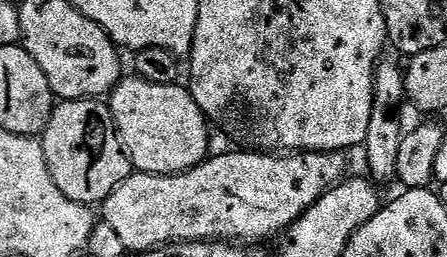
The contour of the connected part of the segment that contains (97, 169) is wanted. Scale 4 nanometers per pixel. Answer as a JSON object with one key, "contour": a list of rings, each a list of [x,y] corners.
{"contour":[[[68,99],[60,102],[52,111],[47,128],[41,133],[41,142],[49,173],[53,181],[57,181],[57,189],[61,189],[65,197],[78,203],[102,204],[103,200],[109,197],[109,193],[113,193],[113,189],[121,185],[121,181],[133,174],[131,158],[127,156],[127,150],[119,140],[119,131],[111,116],[110,106],[99,99]]]}

